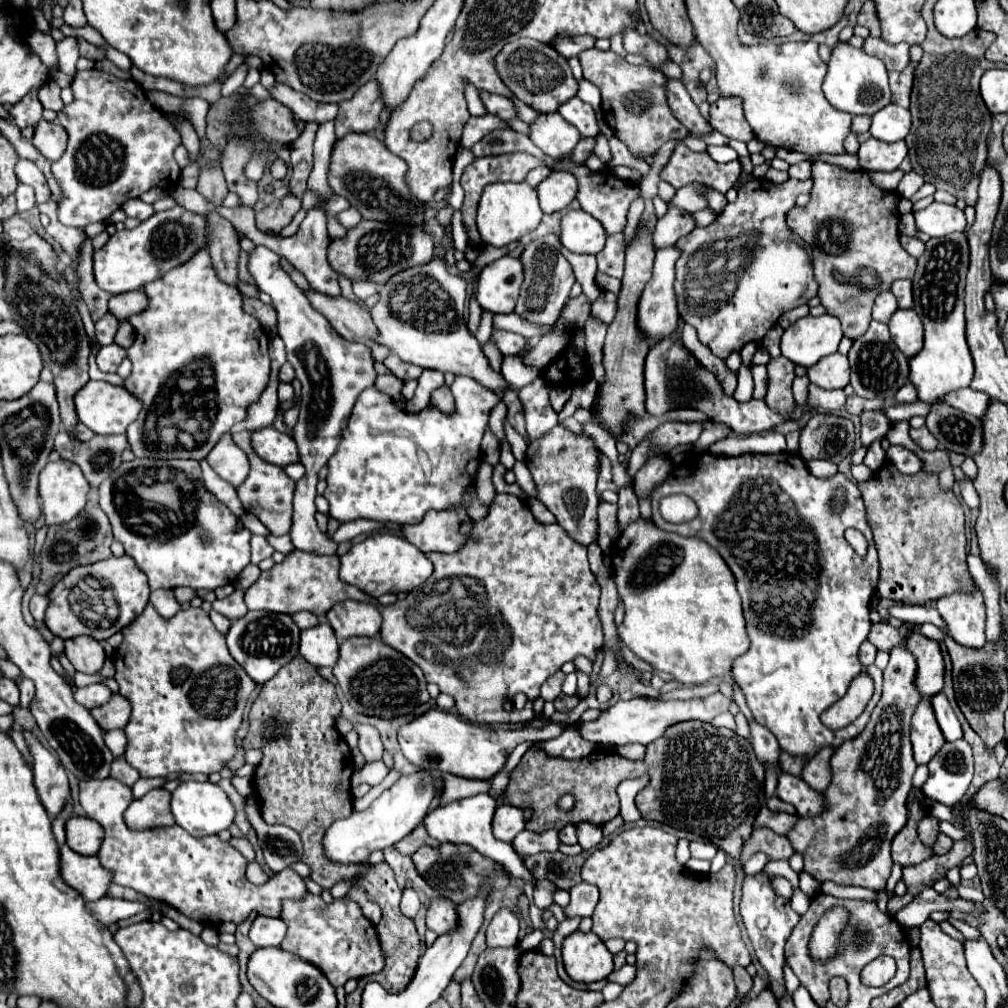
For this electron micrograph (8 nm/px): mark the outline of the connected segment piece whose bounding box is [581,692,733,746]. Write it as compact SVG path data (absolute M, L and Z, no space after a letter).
M715 692L707 698L691 698L691 700L657 700L657 698L633 698L625 702L617 702L615 706L603 710L599 720L595 722L583 722L581 736L595 742L595 744L643 744L647 746L655 738L659 738L667 726L683 722L683 720L701 720L711 722L715 716L729 710L733 704L731 698L723 696L721 692Z

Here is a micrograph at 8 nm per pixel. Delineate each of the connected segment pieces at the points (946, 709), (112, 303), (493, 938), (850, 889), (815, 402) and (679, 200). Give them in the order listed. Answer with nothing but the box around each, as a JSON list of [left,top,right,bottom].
[[931,692,963,742],[109,290,149,318],[487,910,519,948],[821,882,877,902],[809,384,845,408],[671,184,705,212]]

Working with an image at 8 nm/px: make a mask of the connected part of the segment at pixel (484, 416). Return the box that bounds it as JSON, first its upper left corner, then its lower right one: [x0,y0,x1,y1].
[323,376,501,526]

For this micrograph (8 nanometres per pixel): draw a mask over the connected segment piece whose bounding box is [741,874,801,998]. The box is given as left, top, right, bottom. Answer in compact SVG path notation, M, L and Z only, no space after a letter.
M763 874L757 876L745 876L745 884L743 884L743 898L741 898L741 916L745 922L745 928L749 932L749 938L753 942L755 948L755 956L761 962L761 966L765 968L769 982L771 982L771 992L781 998L781 994L785 994L785 978L783 978L783 966L785 966L785 956L783 956L783 948L785 942L789 940L789 934L793 932L793 928L799 922L799 914L795 910L791 910L789 900L777 896L771 890L769 878L765 878Z

